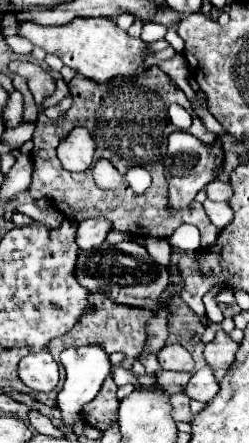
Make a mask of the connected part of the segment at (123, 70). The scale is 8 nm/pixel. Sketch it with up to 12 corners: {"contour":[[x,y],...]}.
{"contour":[[107,18],[19,22],[17,34],[99,83],[141,70],[147,44]]}

